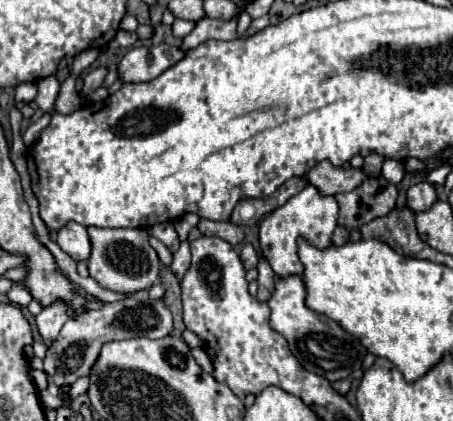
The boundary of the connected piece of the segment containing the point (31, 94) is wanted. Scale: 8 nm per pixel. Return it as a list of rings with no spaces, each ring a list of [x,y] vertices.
[[[36,82],[18,84],[18,88],[16,88],[16,102],[32,102],[36,98],[36,92],[38,92]]]

